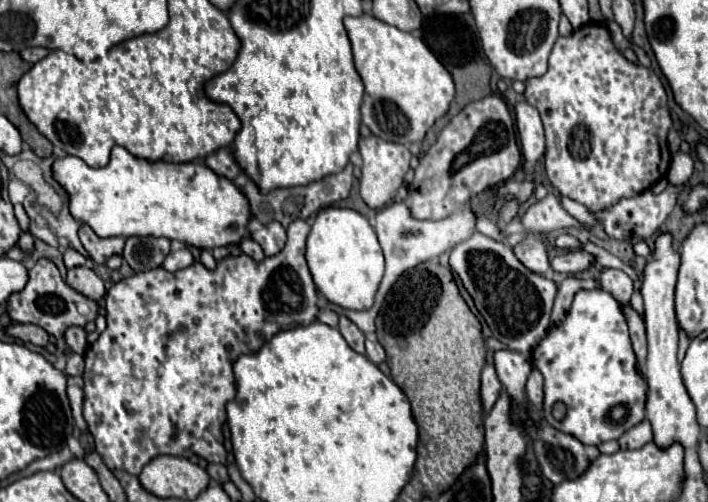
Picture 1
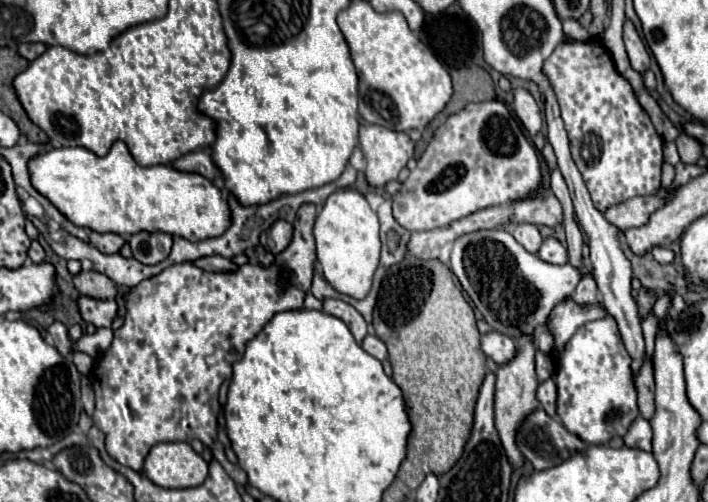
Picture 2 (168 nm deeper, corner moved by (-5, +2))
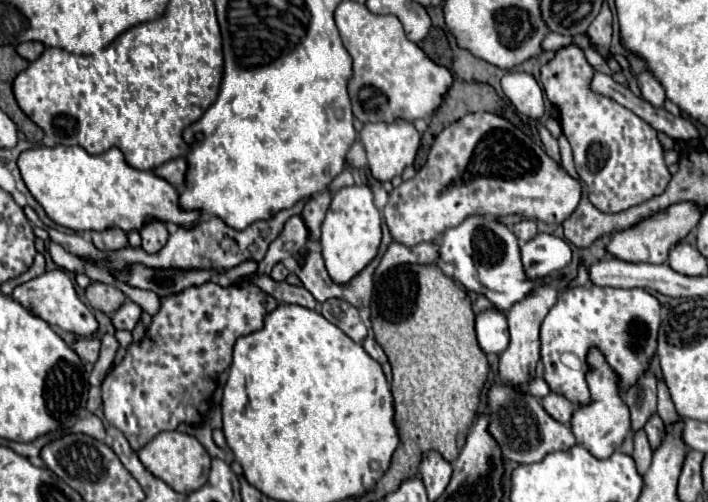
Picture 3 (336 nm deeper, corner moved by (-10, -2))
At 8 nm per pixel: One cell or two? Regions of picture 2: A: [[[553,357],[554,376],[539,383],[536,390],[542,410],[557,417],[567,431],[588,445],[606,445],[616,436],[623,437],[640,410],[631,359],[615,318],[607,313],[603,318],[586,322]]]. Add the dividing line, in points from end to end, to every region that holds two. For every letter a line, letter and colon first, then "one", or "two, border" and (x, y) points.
A: two, border (552, 377), (556, 388), (555, 414), (557, 416)

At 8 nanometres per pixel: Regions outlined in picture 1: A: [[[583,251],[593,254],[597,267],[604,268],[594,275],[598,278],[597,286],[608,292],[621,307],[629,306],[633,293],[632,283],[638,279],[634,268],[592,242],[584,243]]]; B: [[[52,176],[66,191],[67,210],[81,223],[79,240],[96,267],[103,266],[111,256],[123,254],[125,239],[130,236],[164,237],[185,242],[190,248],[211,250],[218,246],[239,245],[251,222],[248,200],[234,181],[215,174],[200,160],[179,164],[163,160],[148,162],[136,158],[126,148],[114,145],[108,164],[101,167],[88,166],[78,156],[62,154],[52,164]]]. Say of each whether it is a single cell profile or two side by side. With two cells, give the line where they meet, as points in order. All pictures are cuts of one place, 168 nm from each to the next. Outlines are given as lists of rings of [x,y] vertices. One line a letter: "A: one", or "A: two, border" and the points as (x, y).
A: two, border (604, 268), (608, 266), (617, 267), (633, 280)
B: two, border (81, 223), (84, 222), (100, 237), (120, 236), (124, 239)

